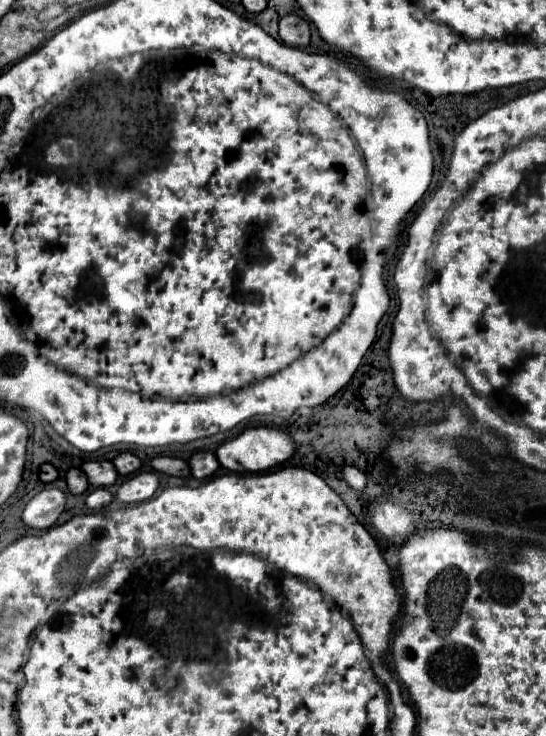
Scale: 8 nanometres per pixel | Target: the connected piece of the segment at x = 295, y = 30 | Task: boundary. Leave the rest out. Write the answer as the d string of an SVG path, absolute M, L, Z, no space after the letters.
M287 14L279 20L279 38L287 46L303 48L309 44L309 22L299 14Z

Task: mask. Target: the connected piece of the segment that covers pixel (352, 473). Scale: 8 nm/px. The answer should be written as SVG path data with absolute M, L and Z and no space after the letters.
M343 466L341 474L343 474L345 482L347 482L353 490L363 490L363 488L365 488L367 478L365 478L365 474L363 474L361 470L357 470L355 466Z

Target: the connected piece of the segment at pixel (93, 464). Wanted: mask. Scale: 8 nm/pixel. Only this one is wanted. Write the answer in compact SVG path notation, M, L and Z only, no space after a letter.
M91 460L91 462L83 462L81 470L87 474L87 480L91 486L95 488L105 488L115 484L117 480L117 470L113 466L113 462L109 460Z

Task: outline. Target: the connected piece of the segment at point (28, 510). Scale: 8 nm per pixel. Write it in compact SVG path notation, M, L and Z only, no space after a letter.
M45 488L23 510L23 522L37 530L51 528L65 510L65 494L57 488Z

